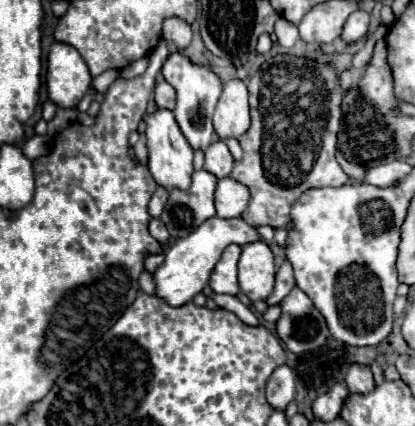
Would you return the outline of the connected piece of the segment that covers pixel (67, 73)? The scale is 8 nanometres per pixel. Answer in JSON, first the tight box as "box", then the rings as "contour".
{"box":[46,42,92,108],"contour":[[[54,42],[48,54],[46,86],[50,100],[60,108],[74,108],[92,82],[90,70],[74,46]]]}

